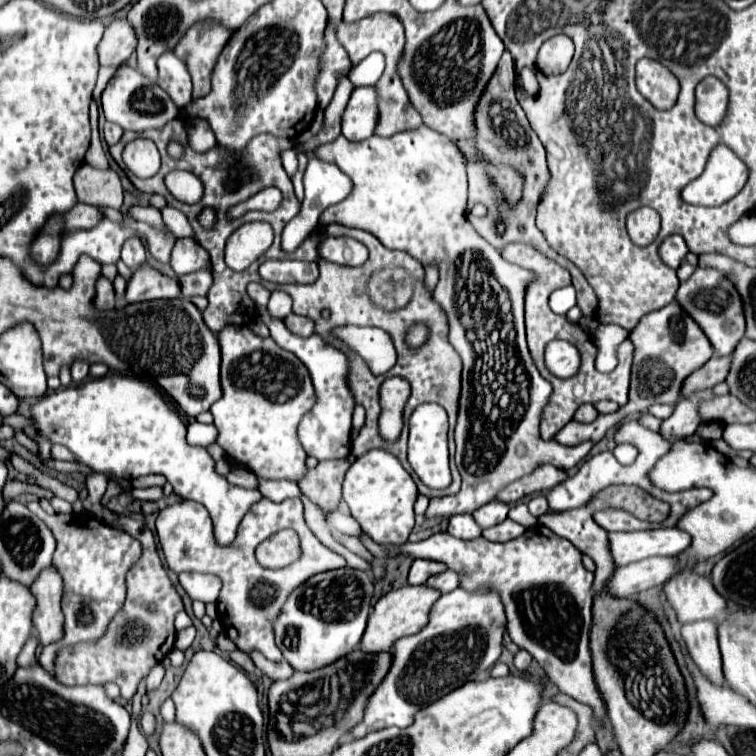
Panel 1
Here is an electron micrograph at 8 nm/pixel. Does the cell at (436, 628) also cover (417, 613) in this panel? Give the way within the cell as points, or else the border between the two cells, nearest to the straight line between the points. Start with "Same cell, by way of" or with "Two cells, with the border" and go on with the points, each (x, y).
Two cells, with the border (390, 651), (400, 638), (417, 634), (426, 626), (429, 622), (430, 610), (433, 609), (433, 605), (438, 601), (441, 594)

